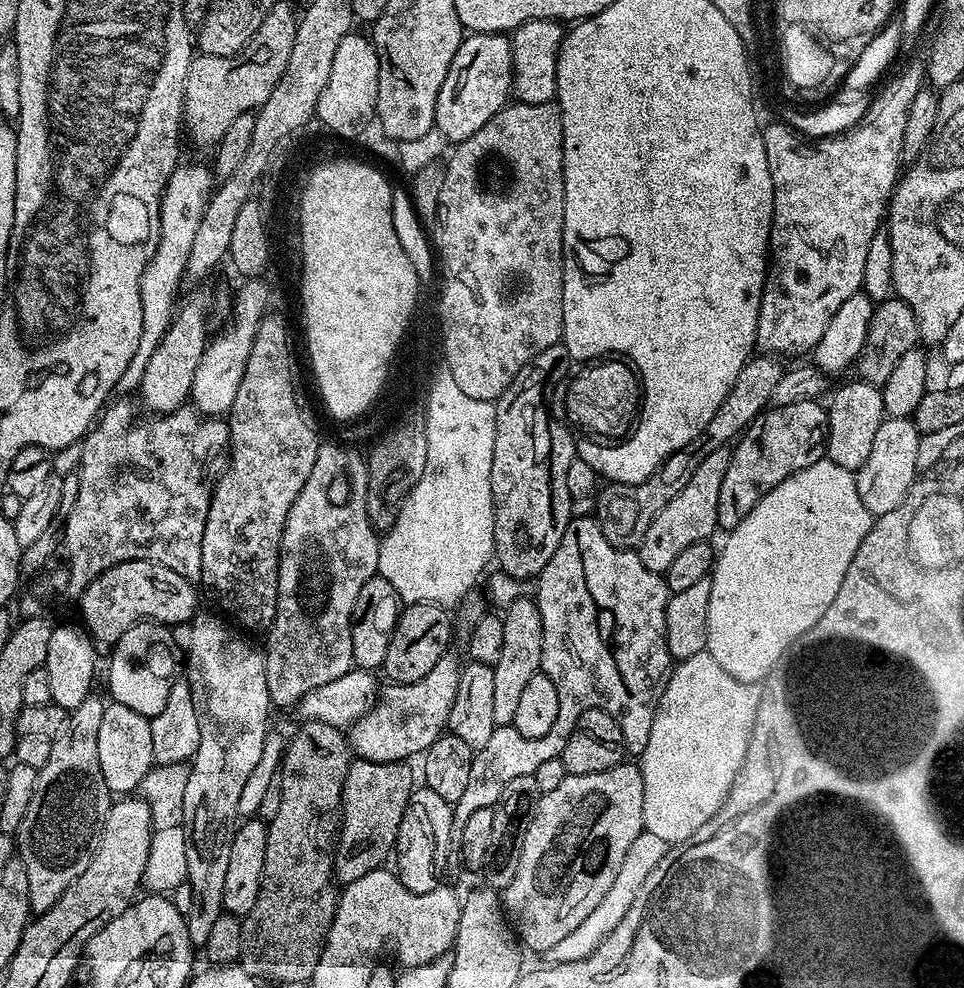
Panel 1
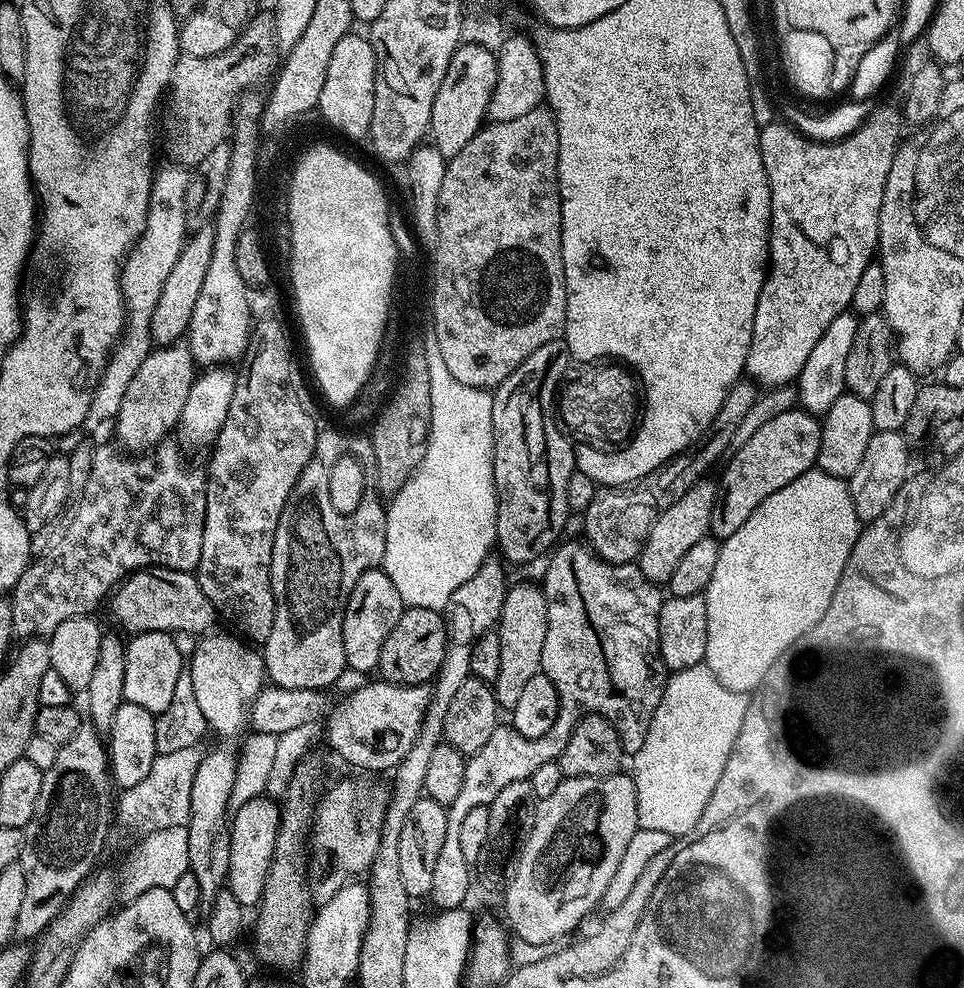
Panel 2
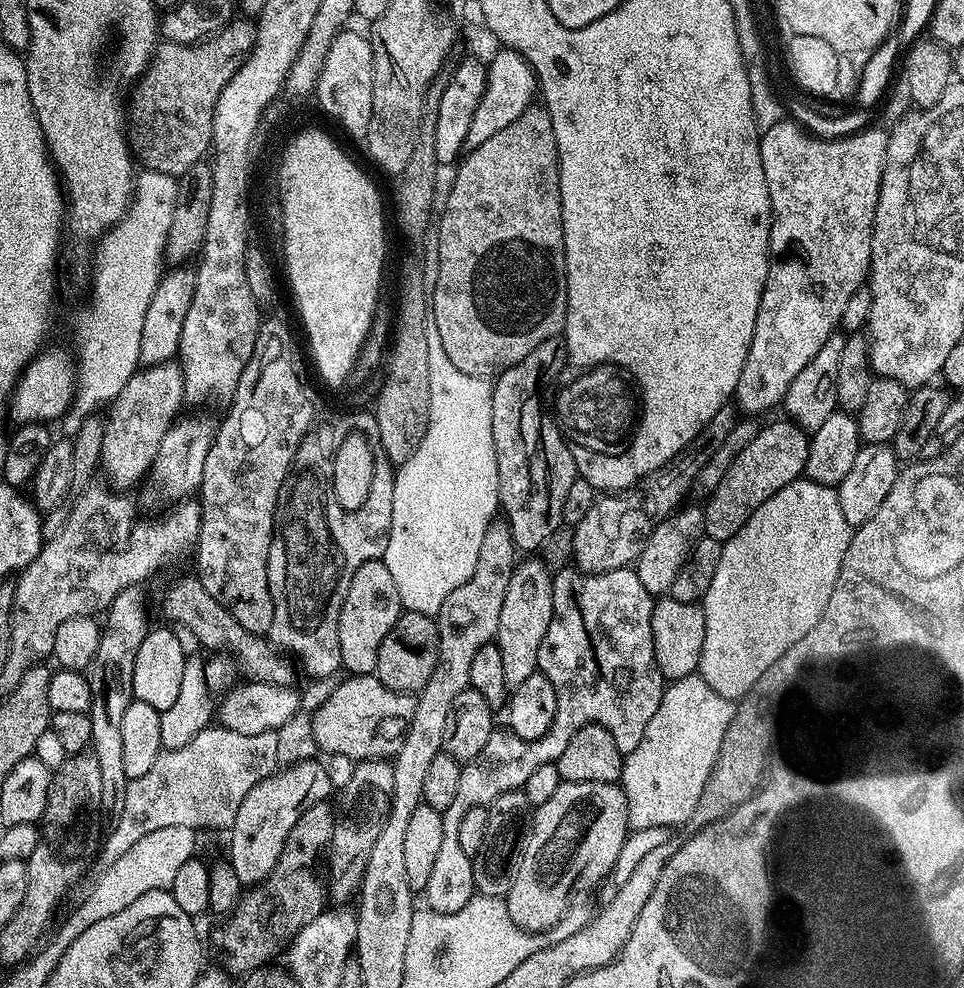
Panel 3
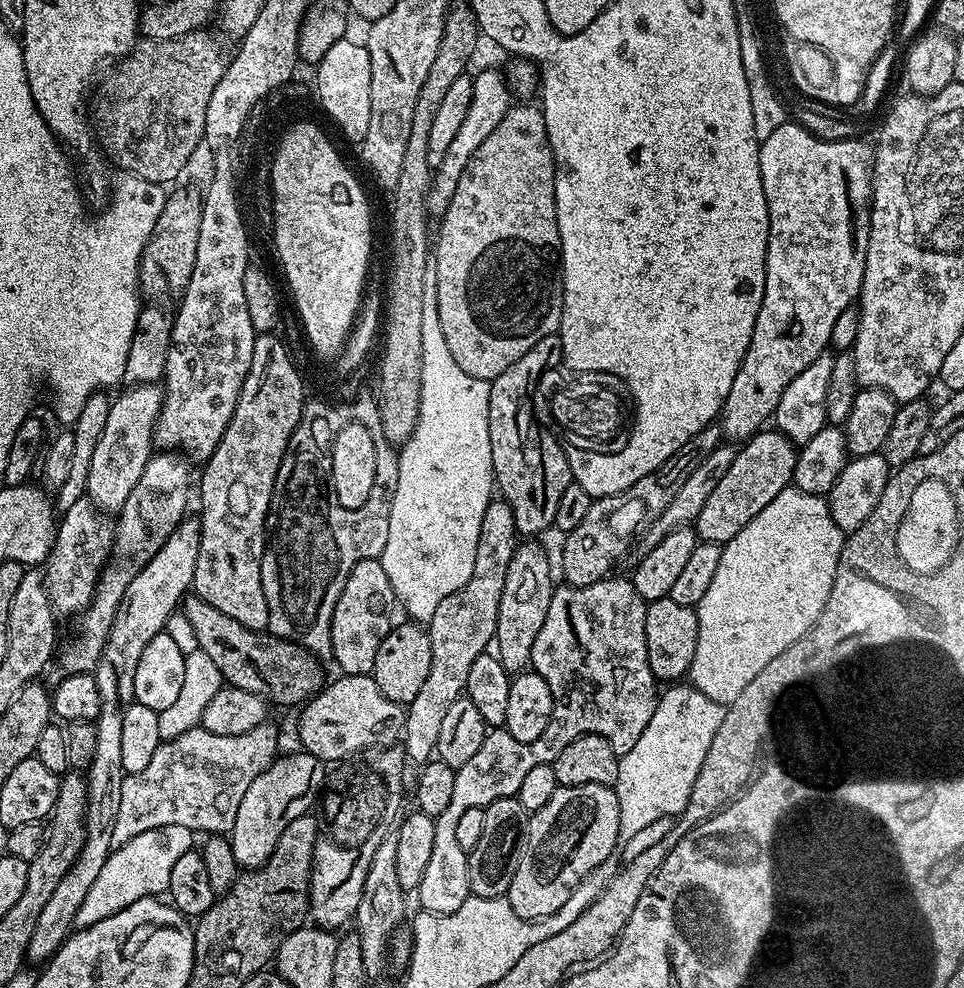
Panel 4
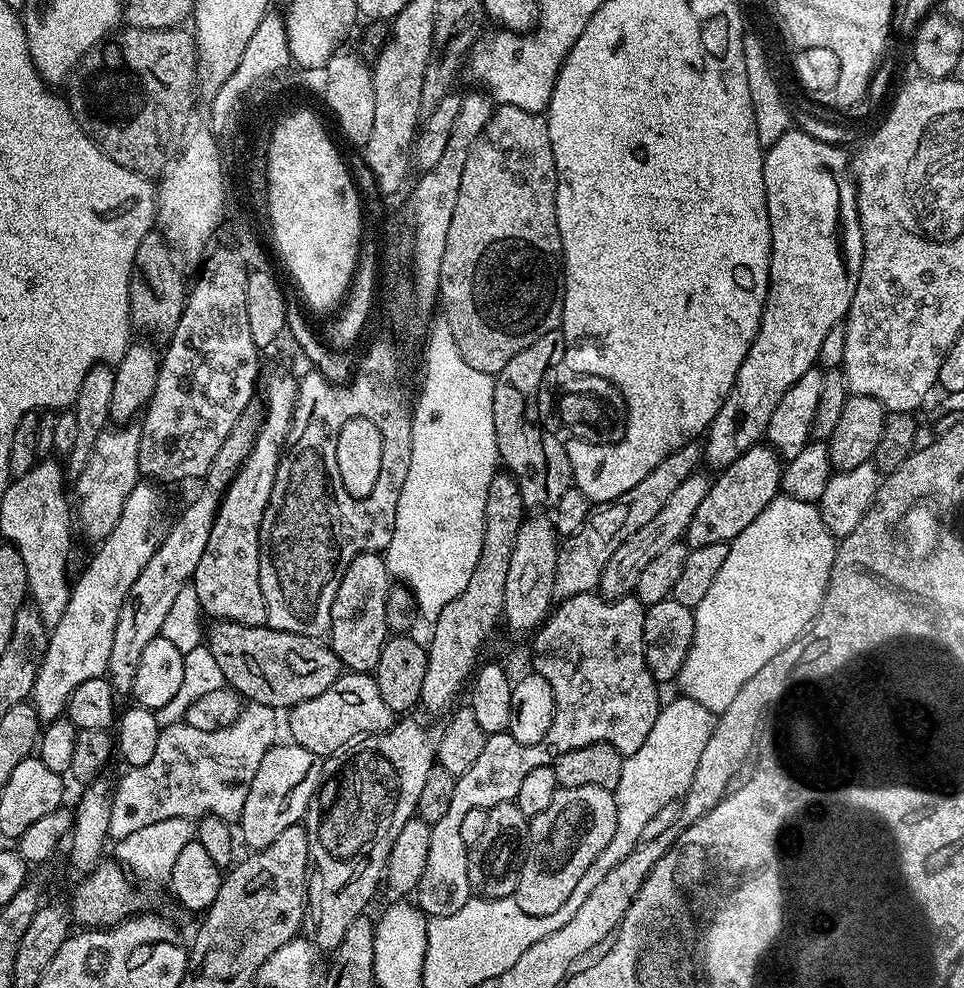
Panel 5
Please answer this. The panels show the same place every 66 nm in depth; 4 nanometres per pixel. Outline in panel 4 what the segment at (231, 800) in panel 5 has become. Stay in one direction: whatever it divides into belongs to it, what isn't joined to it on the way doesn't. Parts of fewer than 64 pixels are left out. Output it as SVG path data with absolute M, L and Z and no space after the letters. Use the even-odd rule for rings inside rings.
M271 722L254 726L246 734L237 736L210 734L203 726L197 726L178 738L161 742L158 750L154 750L154 758L150 758L143 770L129 772L124 777L118 819L114 822L110 846L113 849L121 848L130 842L130 838L138 838L138 834L146 834L146 830L154 830L158 826L166 826L170 830L193 828L203 834L231 833L234 818L238 816L238 806L242 806L242 798L246 790L250 790L250 782L254 782L258 774L272 765L277 755L276 728Z

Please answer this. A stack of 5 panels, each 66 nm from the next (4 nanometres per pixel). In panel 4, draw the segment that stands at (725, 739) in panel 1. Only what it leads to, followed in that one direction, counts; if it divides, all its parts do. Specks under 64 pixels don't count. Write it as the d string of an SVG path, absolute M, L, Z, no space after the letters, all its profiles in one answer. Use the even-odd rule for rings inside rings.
M680 682L659 693L656 709L642 730L642 738L634 742L625 756L620 757L615 782L618 798L618 830L621 841L634 838L650 822L658 818L677 817L686 810L698 770L706 762L706 750L722 726L725 705L706 698L697 688Z

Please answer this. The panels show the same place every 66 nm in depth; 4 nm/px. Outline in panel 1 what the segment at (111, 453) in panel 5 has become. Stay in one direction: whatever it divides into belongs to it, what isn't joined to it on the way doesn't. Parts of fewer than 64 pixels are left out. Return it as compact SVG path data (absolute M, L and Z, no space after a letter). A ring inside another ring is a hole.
M190 293L177 307L172 317L172 324L166 330L162 342L158 342L154 354L150 354L150 362L146 362L146 374L142 374L142 382L138 389L138 397L140 396L145 408L150 410L149 413L163 414L172 412L189 399L192 383L194 382L194 370L198 370L198 362L202 362L204 347L208 345L210 339L210 331L208 332L208 304L210 308L210 296L208 300L206 293Z

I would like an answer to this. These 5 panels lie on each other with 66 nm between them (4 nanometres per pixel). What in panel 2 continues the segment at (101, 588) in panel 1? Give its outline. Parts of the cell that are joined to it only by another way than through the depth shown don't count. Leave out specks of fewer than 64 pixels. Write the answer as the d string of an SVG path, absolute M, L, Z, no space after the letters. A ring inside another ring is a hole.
M153 566L129 572L116 585L110 596L112 616L128 631L137 632L187 632L204 634L218 620L215 606L202 594L202 586L191 572ZM212 624L212 625L211 625Z

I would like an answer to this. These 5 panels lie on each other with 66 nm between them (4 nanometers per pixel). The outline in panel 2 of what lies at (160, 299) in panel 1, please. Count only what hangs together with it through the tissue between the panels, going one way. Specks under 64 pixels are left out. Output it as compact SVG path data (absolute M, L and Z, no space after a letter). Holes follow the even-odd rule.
M167 166L155 173L152 178L152 193L144 233L128 253L120 273L120 289L124 291L126 305L126 335L117 343L108 365L100 373L98 392L126 391L130 378L138 374L138 366L148 357L154 345L150 338L150 318L154 315L154 306L158 306L158 296L162 294L162 284L178 262L178 254L184 248L189 235L188 211L186 210L186 190L188 189L189 169L179 166Z

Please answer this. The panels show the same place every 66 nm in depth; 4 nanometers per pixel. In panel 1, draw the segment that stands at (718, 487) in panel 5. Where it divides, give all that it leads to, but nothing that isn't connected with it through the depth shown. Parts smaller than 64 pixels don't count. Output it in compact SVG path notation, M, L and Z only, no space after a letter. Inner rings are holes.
M807 399L793 402L788 406L771 406L764 409L739 437L738 443L732 448L730 466L726 470L726 478L722 478L722 491L718 494L717 529L731 530L778 486L778 482L786 482L790 474L798 474L798 470L806 470L806 466L814 466L814 462L825 459L826 441L828 439L828 410L819 399Z

